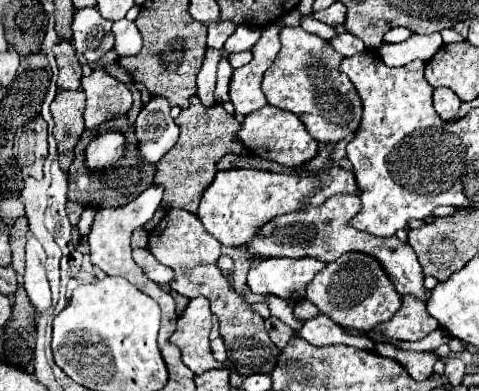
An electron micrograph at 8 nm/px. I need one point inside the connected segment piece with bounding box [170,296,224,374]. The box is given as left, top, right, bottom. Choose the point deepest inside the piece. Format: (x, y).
(191, 336)

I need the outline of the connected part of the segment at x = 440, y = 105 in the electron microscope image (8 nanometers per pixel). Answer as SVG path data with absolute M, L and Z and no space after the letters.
M436 88L434 90L434 108L442 120L454 120L462 100L450 88Z

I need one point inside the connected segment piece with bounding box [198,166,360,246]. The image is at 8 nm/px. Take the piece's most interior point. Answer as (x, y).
(238, 202)

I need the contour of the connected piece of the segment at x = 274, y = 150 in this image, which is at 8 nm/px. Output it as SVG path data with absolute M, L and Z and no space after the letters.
M266 104L264 108L248 114L236 134L244 148L252 154L288 168L300 168L304 164L304 132L304 124L292 112L284 112L280 108L272 108L270 104Z

